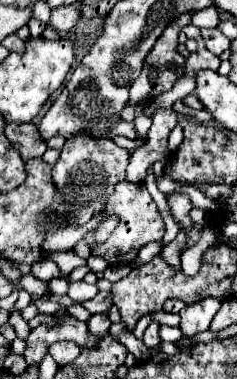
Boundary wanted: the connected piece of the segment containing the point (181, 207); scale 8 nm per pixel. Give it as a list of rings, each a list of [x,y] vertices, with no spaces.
[[[178,195],[174,199],[168,199],[168,203],[170,203],[170,209],[172,209],[172,215],[176,217],[176,221],[180,221],[182,229],[188,229],[192,225],[192,221],[188,217],[188,211],[192,209],[190,199],[184,197],[184,195]]]

